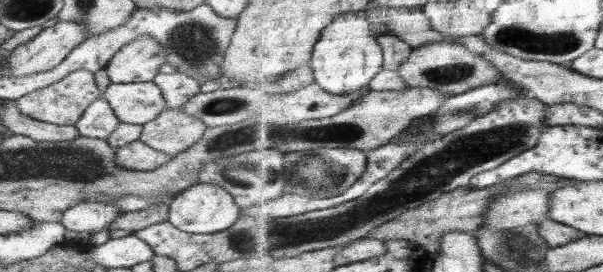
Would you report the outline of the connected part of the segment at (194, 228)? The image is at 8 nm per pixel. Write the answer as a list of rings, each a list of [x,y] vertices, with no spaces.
[[[195,183],[172,197],[168,204],[168,220],[179,230],[193,234],[211,234],[227,230],[241,216],[234,198],[224,188],[214,184]]]

